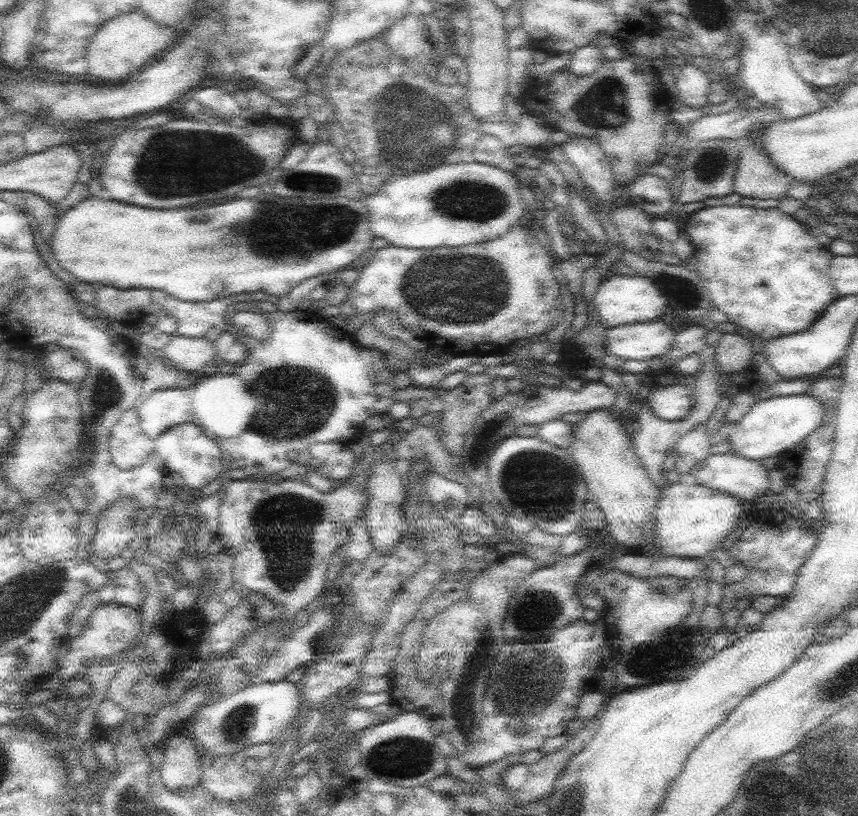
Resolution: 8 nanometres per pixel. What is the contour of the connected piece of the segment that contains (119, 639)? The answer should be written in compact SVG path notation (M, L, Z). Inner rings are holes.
M101 603L94 609L84 630L68 641L70 650L64 655L64 662L60 664L62 680L68 682L70 678L81 675L83 664L87 668L92 662L108 663L110 657L130 648L139 632L141 632L141 614L136 609L125 604Z

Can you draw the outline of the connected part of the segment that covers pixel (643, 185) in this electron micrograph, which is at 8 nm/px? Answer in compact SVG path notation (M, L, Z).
M644 173L636 177L636 182L630 186L630 200L634 196L644 198L652 202L652 210L644 210L646 214L665 214L670 215L672 206L672 191L670 191L670 182L660 176Z

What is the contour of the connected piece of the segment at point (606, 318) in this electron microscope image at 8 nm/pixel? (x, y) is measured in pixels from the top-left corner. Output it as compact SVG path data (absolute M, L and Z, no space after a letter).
M612 272L605 281L602 280L590 305L593 305L593 319L606 330L624 324L655 321L671 312L664 294L650 278L639 275L623 276L617 272Z

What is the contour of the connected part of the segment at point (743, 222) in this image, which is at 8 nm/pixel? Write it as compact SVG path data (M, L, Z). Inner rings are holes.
M714 206L714 208L702 208L697 210L694 214L684 216L684 230L688 232L691 238L691 245L693 246L692 266L695 267L699 273L700 278L706 283L709 295L712 296L712 304L715 308L724 312L730 322L741 327L743 332L752 332L758 336L760 343L770 341L782 336L792 335L798 332L804 332L808 328L812 328L816 319L824 316L824 312L828 310L829 306L840 300L842 296L836 291L836 285L830 279L830 264L834 260L834 253L830 248L822 246L817 238L806 228L803 222L796 220L794 215L783 212L780 208L759 209L754 206Z

